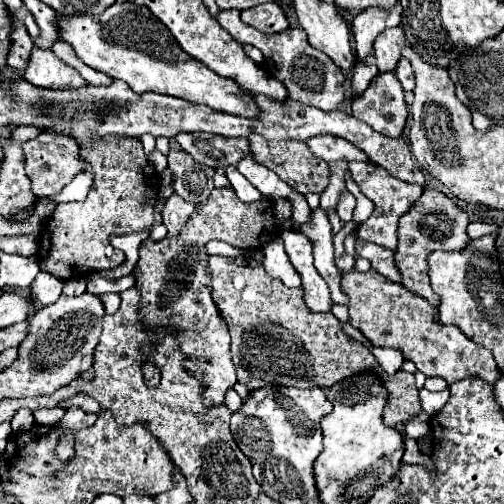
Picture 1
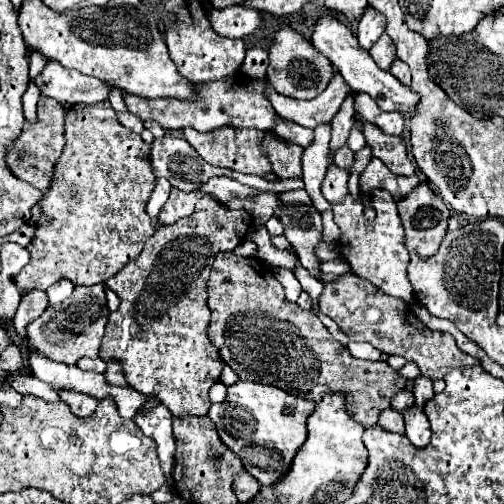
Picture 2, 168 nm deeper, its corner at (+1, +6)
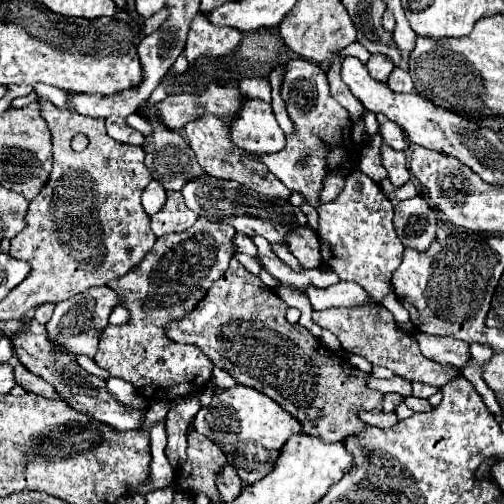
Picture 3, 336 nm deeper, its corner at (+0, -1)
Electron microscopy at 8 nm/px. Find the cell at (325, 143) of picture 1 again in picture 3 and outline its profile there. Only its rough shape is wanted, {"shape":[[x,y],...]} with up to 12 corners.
{"shape":[[245,99],[229,131],[245,153],[277,153],[271,105]]}

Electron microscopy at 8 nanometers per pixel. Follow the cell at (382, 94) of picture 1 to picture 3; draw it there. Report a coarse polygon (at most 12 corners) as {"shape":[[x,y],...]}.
{"shape":[[377,115],[383,141],[395,151],[405,149],[405,137],[397,123]]}

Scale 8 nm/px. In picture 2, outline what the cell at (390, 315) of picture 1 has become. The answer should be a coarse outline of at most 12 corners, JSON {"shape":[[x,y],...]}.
{"shape":[[356,274],[320,310],[350,340],[398,354],[430,380],[480,364],[452,334]]}

